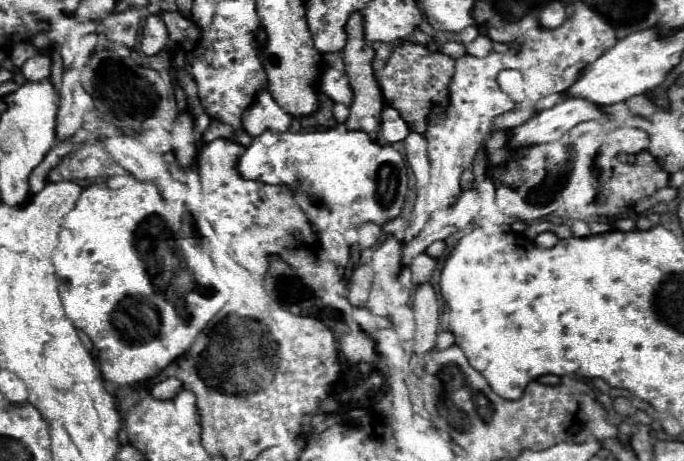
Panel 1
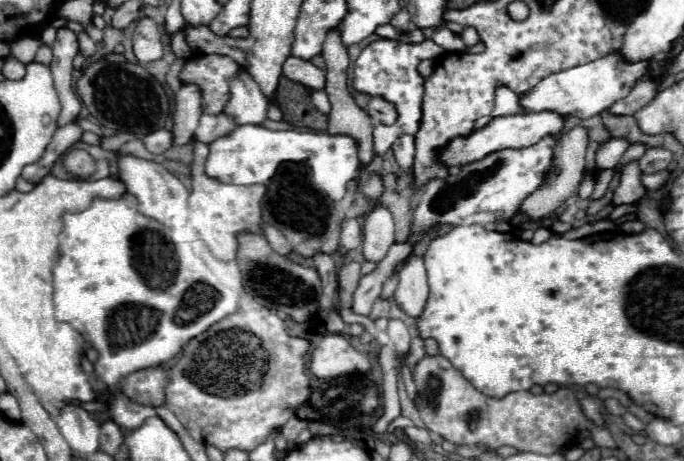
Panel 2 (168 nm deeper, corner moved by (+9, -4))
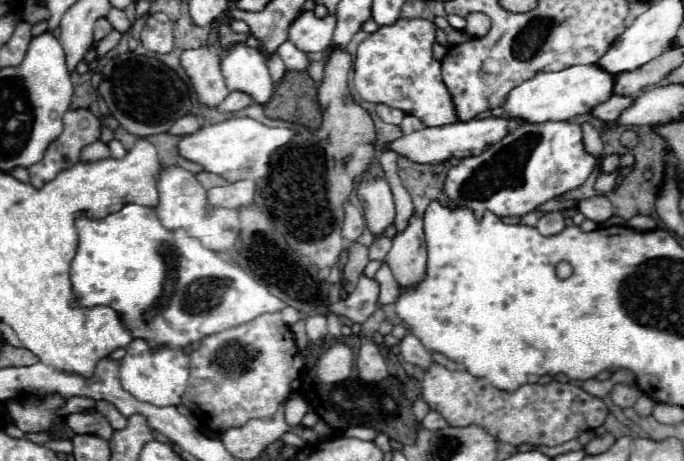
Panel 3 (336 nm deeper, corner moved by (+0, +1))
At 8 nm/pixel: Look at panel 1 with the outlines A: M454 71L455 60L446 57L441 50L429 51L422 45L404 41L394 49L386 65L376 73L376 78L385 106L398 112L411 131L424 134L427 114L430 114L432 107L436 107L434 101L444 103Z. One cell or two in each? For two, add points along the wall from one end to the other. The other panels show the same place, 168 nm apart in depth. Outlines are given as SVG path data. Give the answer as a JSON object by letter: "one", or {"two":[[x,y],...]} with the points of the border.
{"A":"one"}

